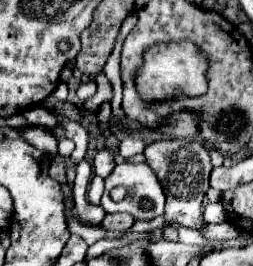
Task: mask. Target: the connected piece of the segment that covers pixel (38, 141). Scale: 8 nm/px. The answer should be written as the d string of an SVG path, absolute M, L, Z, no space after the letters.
M30 126L26 129L18 129L22 133L22 137L36 149L44 151L46 155L56 155L58 153L58 139L54 137L54 133L50 129L39 126Z

